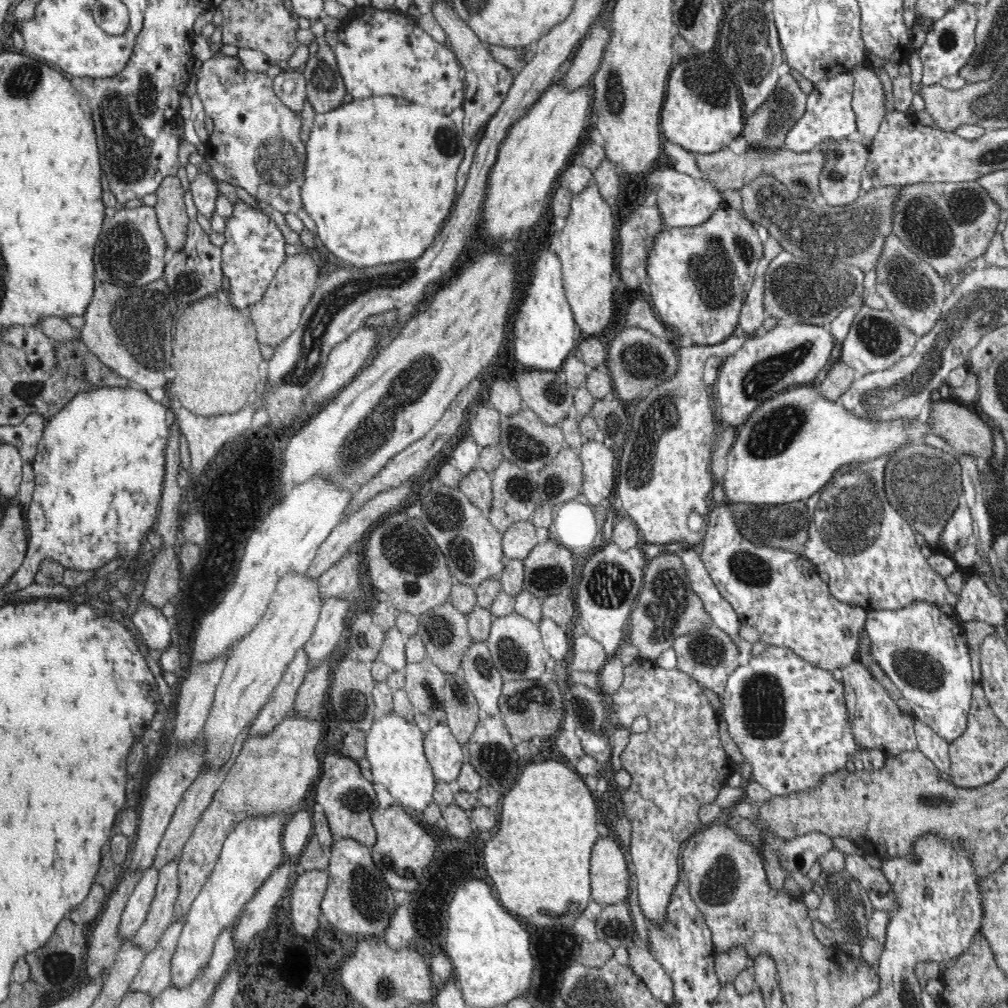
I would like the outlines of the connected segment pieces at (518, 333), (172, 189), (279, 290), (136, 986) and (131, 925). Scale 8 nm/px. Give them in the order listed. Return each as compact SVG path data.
M549 242L541 248L533 265L531 278L528 280L524 293L526 296L518 304L518 312L514 313L514 352L518 366L526 371L550 371L559 373L564 362L575 353L575 350L582 338L571 311L565 288L563 287L562 263L557 254L549 247Z
M177 176L164 178L155 194L157 202L154 209L159 227L166 239L168 255L180 252L186 244L186 230L189 222L180 179Z
M306 248L306 252L297 252L295 255L284 258L276 276L266 288L264 296L246 309L246 313L255 325L257 340L260 344L275 349L299 328L302 310L312 298L319 278L314 253L309 249Z
M178 919L166 929L156 947L145 955L142 966L134 976L132 984L128 986L126 993L144 991L154 998L165 988L170 987L172 956L176 953L184 922L185 919Z
M150 867L138 884L134 886L134 892L128 896L128 902L122 912L122 920L118 924L118 935L121 936L123 942L131 939L136 930L144 924L144 920L150 912L150 904L154 900L158 878L159 870Z

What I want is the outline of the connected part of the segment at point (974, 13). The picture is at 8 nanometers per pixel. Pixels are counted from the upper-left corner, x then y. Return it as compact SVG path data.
M960 2L952 6L942 18L935 19L930 31L923 35L919 55L923 64L923 77L919 82L936 84L942 78L959 74L963 66L968 64L975 49L975 28L978 24L980 10L975 4Z

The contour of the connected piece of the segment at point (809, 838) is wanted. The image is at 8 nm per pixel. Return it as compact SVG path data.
M809 833L782 842L777 852L780 869L808 875L819 857L834 849L833 840L822 833Z

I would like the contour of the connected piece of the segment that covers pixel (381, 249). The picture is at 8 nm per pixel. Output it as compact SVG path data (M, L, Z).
M372 96L372 98L362 98L362 100L354 99L350 103L340 104L338 108L334 108L330 112L316 113L314 127L309 134L309 140L305 144L305 179L300 194L306 212L315 222L317 235L322 240L322 244L336 258L340 258L342 262L360 268L370 268L370 266L420 258L420 254L424 254L424 250L428 250L428 246L432 246L436 234L440 232L440 226L450 216L450 210L452 210L456 201L456 174L458 174L458 168L464 160L464 146L460 139L461 134L449 116L439 114L424 104L410 102L400 96Z

